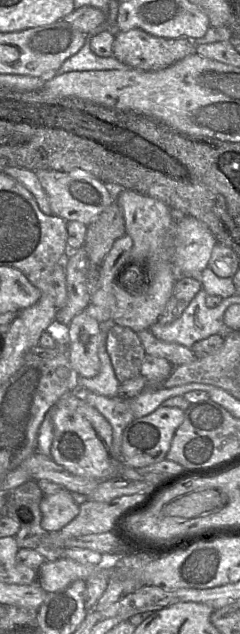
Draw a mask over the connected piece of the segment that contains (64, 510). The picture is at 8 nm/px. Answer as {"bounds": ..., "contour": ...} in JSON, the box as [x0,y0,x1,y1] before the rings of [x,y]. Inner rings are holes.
{"bounds":[40,489,80,532],"contour":[[[67,489],[53,495],[44,495],[40,503],[42,527],[47,532],[58,532],[80,513],[80,505]]]}

